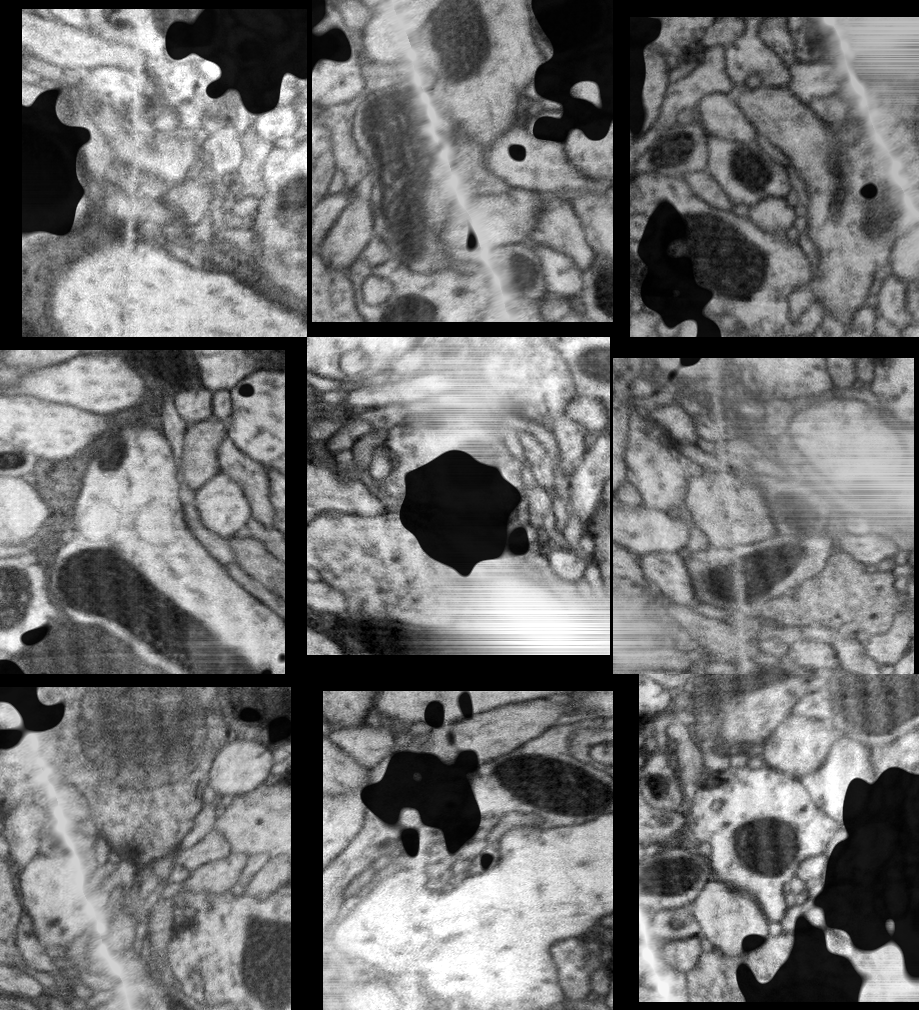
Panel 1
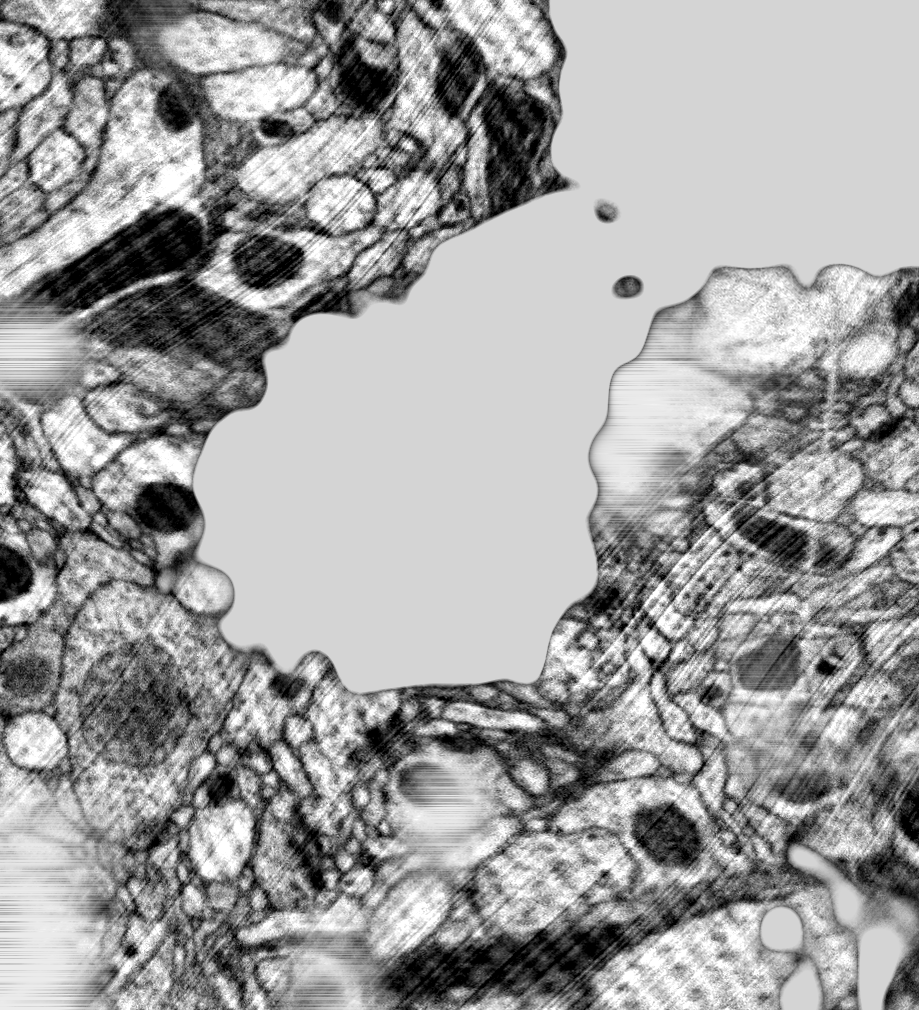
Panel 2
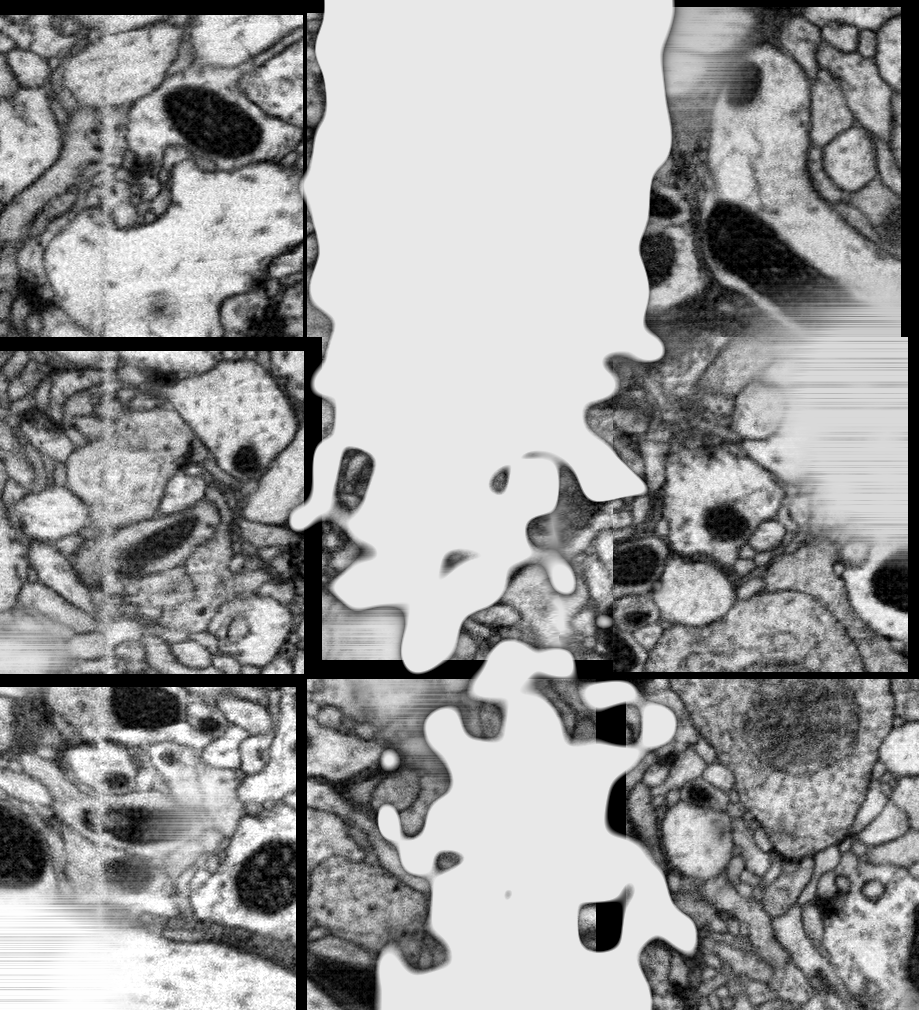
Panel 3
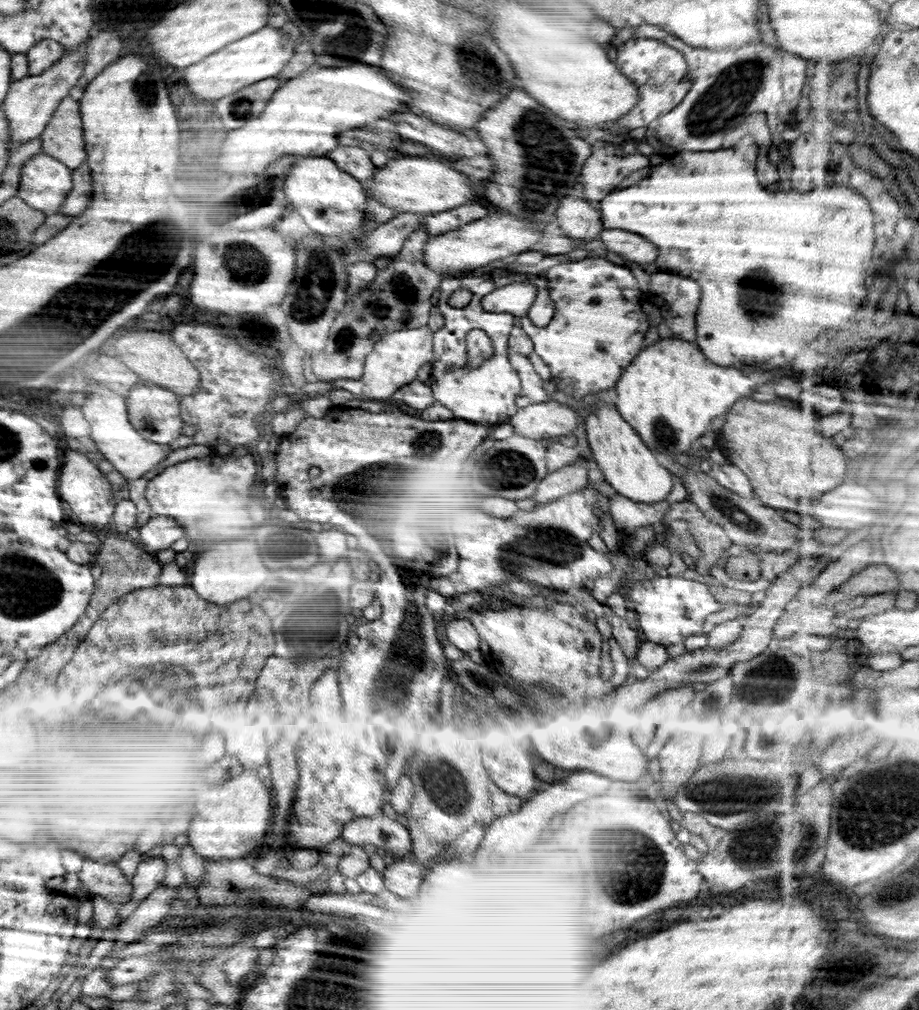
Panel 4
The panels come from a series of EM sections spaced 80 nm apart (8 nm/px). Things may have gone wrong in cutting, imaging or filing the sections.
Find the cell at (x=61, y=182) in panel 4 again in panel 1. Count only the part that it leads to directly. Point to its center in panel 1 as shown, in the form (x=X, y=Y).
(x=224, y=508)

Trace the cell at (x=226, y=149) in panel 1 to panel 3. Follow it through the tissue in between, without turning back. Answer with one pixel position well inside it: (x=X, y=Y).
(x=178, y=764)

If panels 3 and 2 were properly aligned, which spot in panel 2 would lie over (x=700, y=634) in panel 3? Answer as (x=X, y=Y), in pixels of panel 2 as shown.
(x=202, y=619)

